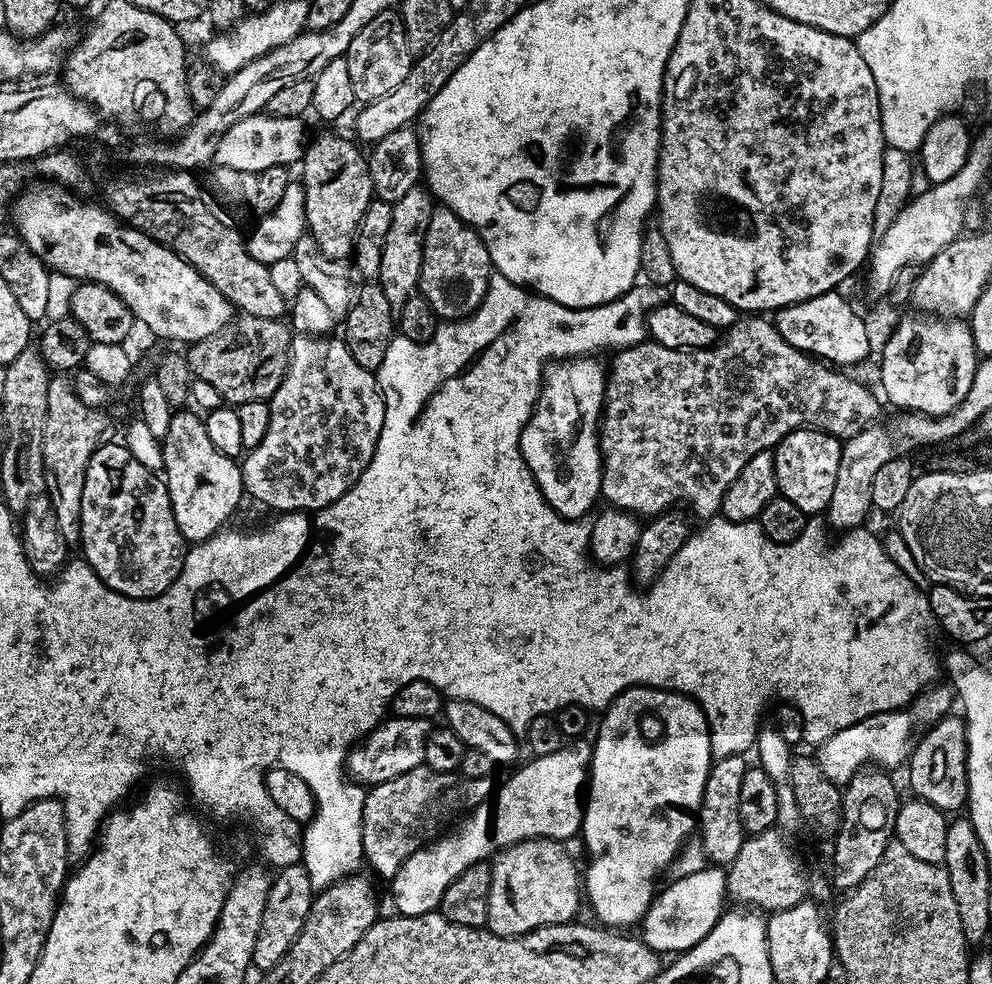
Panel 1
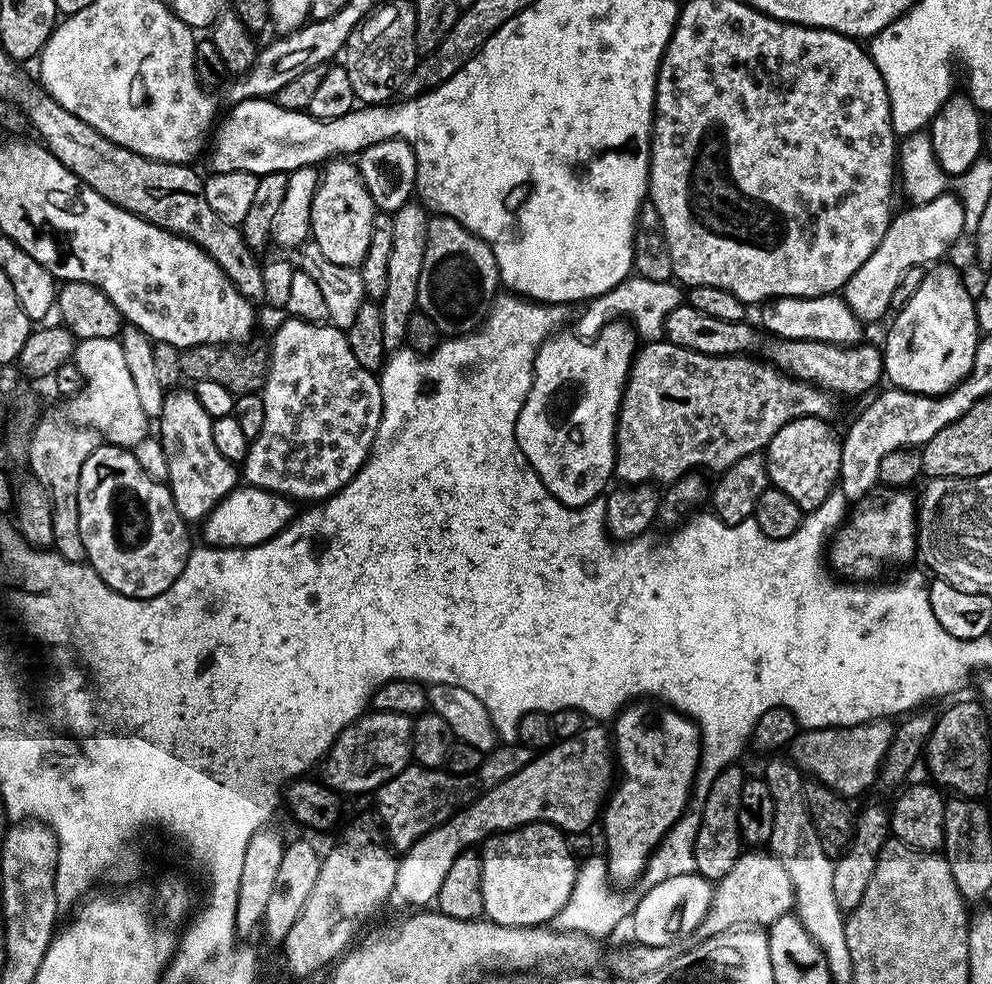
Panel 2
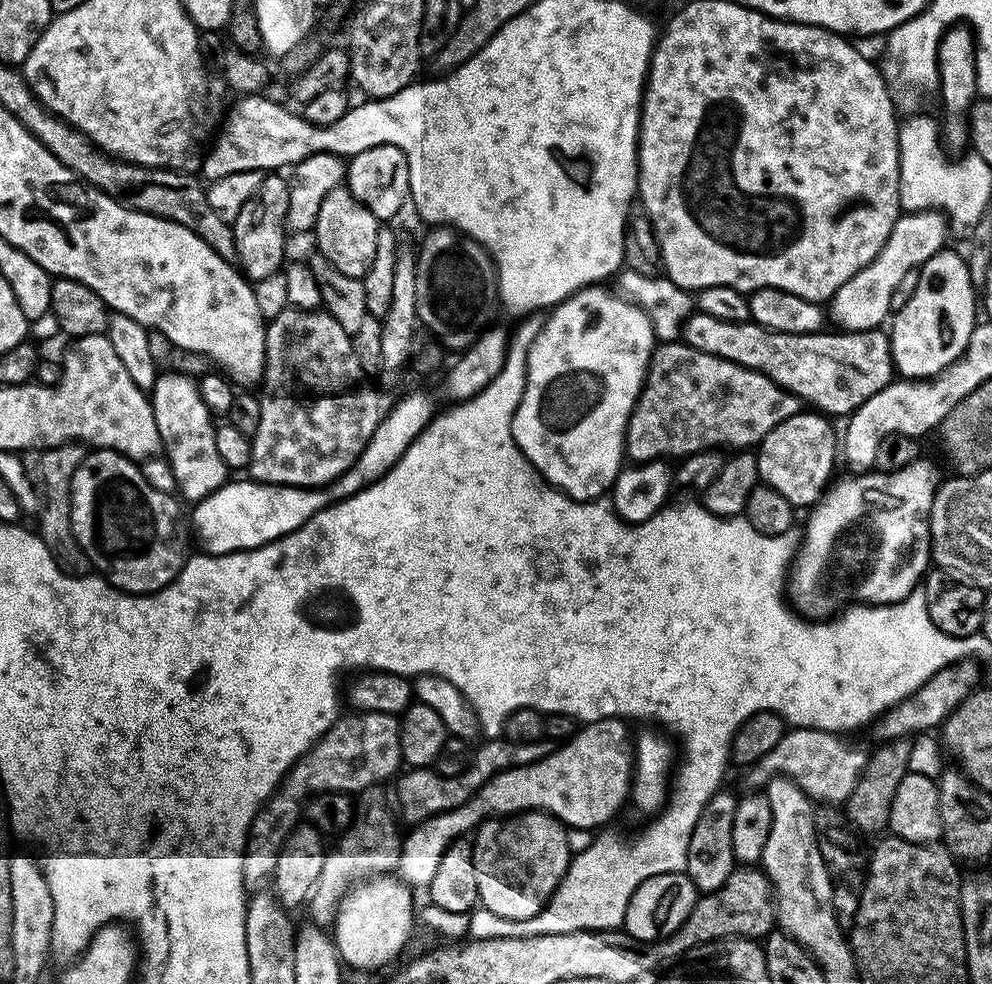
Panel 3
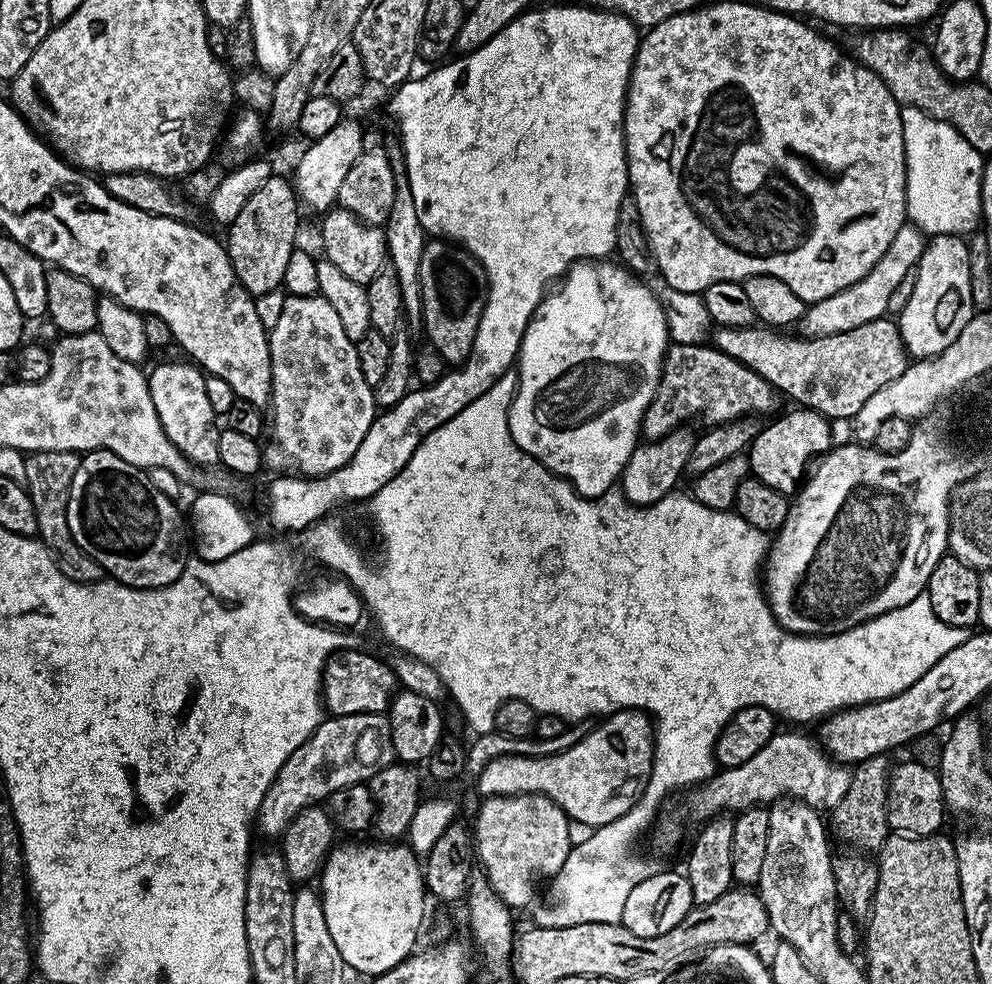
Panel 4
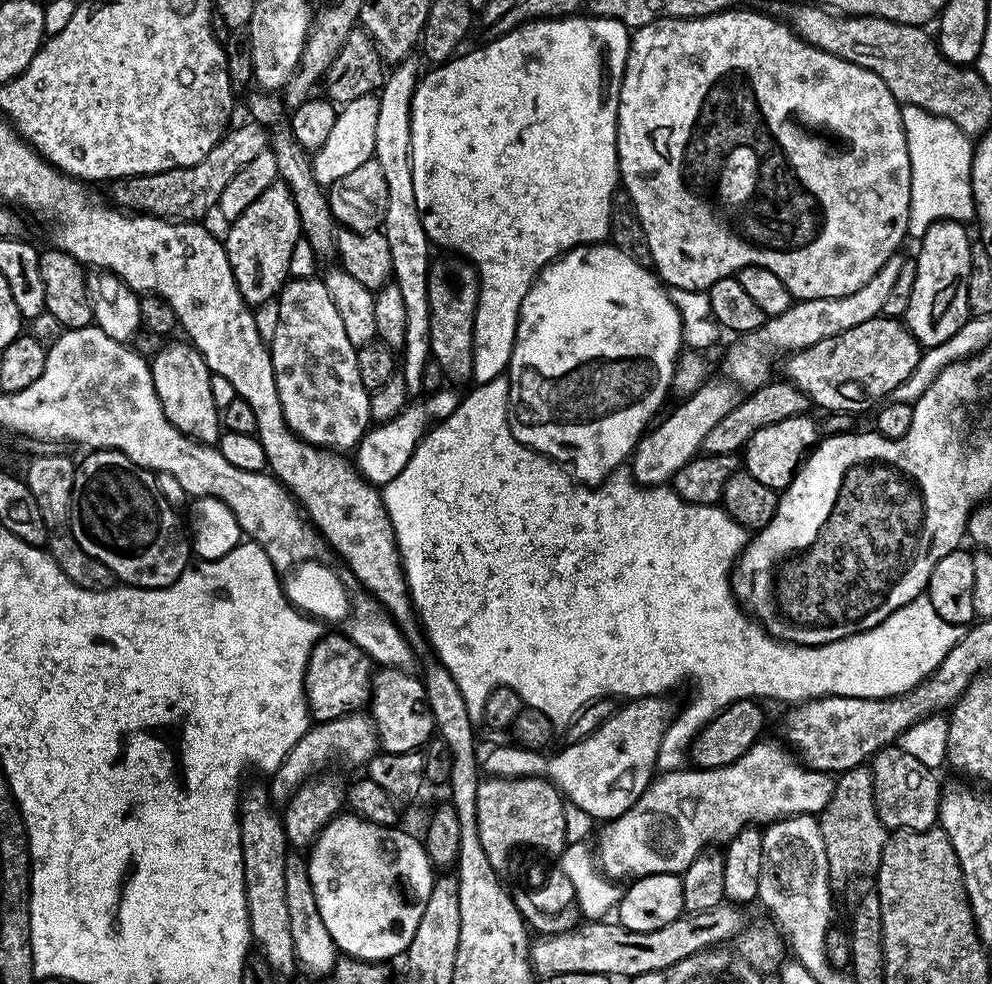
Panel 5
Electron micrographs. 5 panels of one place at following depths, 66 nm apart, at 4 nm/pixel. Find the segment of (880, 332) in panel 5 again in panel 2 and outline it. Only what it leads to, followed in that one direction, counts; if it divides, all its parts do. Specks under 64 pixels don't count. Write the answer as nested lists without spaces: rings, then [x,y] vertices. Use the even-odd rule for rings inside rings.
[[[681,302],[666,318],[663,339],[674,346],[682,346],[686,350],[711,356],[756,354],[761,348],[764,351],[761,352],[763,359],[769,364],[774,364],[780,371],[795,376],[797,380],[815,384],[817,388],[831,392],[837,397],[860,396],[863,392],[870,391],[884,376],[884,354],[877,345],[875,348],[867,342],[845,346],[809,340],[782,340],[779,336],[771,334],[765,335],[765,340],[760,344],[760,336],[762,337],[761,329],[756,326],[751,328],[748,322],[722,322],[722,318],[702,314],[702,310],[694,310],[694,306]]]

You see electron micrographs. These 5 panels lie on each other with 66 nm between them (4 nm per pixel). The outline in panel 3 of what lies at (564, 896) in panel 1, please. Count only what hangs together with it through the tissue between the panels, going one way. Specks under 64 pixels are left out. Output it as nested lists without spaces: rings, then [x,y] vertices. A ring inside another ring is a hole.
[[[522,812],[515,816],[489,818],[475,829],[472,840],[474,878],[478,882],[480,904],[498,918],[528,919],[547,906],[563,881],[574,853],[568,849],[569,829],[549,812]]]

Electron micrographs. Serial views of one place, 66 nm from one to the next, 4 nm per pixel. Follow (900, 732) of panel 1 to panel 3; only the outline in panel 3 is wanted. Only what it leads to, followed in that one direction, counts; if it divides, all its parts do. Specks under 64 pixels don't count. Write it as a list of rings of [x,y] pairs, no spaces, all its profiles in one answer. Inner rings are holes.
[[[789,727],[782,742],[766,754],[757,764],[751,765],[753,785],[764,786],[774,776],[788,776],[796,781],[808,799],[824,806],[840,806],[848,801],[854,786],[858,786],[869,758],[854,741],[843,735],[817,728]]]

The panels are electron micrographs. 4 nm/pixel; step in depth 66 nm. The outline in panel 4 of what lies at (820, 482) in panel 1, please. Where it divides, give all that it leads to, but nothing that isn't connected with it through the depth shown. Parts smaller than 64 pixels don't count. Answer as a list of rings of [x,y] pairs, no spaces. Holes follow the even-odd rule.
[[[797,407],[795,411],[770,421],[761,432],[757,431],[746,452],[751,475],[774,491],[785,494],[795,493],[801,487],[813,461],[834,444],[834,428],[825,417],[810,408]]]

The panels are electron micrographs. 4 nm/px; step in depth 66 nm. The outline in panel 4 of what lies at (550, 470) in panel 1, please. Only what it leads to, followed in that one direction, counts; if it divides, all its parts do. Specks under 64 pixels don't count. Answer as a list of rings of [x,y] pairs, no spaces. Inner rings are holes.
[[[592,258],[587,262],[577,262],[564,273],[559,281],[557,292],[549,291],[544,299],[531,312],[531,319],[524,330],[520,343],[520,352],[516,356],[514,375],[516,377],[516,394],[512,397],[512,405],[508,411],[508,425],[514,442],[526,454],[540,460],[556,475],[564,477],[582,496],[601,496],[609,491],[612,484],[621,479],[630,454],[636,449],[638,437],[642,432],[642,421],[650,402],[656,396],[660,385],[660,375],[664,372],[664,358],[668,355],[670,337],[668,335],[668,314],[660,303],[660,297],[647,288],[641,277],[633,274],[623,264],[608,258]]]

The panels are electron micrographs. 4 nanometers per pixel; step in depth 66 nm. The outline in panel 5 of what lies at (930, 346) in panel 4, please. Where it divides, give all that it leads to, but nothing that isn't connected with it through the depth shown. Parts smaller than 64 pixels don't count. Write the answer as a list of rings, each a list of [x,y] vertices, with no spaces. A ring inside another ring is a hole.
[[[939,220],[937,224],[931,224],[919,241],[920,253],[915,253],[914,256],[916,261],[914,290],[910,294],[910,306],[902,320],[908,325],[912,337],[920,343],[921,349],[927,350],[946,342],[946,338],[954,338],[954,334],[958,334],[960,327],[970,319],[966,286],[970,278],[973,241],[968,240],[968,232],[964,228],[967,227],[963,223],[954,220]]]

